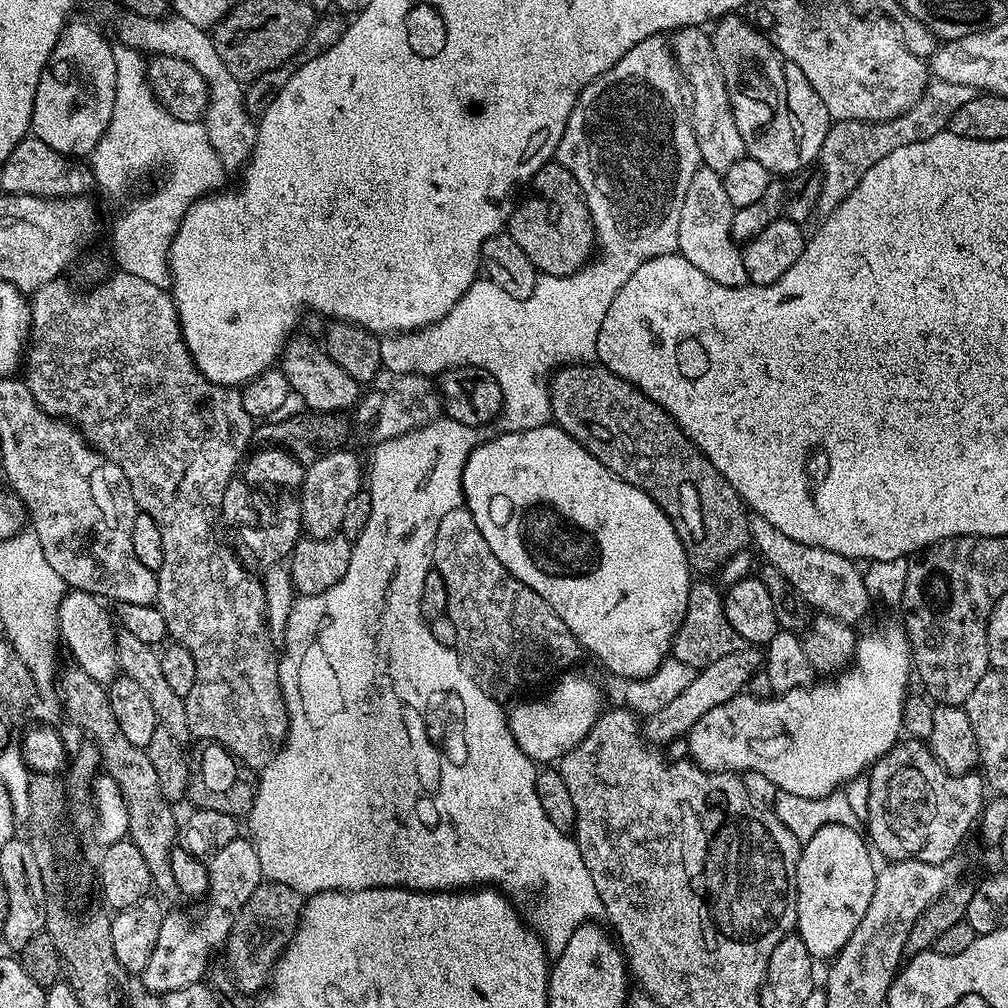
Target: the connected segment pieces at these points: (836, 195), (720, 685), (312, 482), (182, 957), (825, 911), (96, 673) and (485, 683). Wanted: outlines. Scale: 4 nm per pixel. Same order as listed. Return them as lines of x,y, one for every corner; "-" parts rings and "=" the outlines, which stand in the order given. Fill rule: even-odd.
933,79
928,89
918,98
910,110
898,114
889,120
838,120
829,127
826,142
822,142
822,150
818,157
818,171
822,178
822,190
816,203
816,212
821,217
829,216
847,196
862,182
862,174
874,166
874,162
882,162
886,154
898,150
901,146
910,146
910,142
926,142
926,138
934,138
934,134
947,129
950,118
966,102
978,95
975,88
958,86
958,82
942,82
=
745,646
741,652
726,654
726,658
718,658
718,662
710,662
705,668
699,669
693,675
690,686
674,698
662,710
658,710
652,716
647,717
645,728
642,728
643,735
649,741
657,740
661,746
667,745
669,741
676,737
683,737
702,718
702,714
707,714
709,710
714,710
714,706
722,706
730,702
730,698
741,695
748,684
748,679
755,672
759,673
762,668
762,656
755,647
=
337,450
326,453
306,468
304,481
298,489
300,501
300,523
303,531
309,536
326,538
335,536
342,526
342,514
345,513
346,502
362,488
362,468
360,460
352,452
=
237,838
227,846
222,846
212,853
207,865
208,891
203,901
204,909
200,916
183,916
180,912
172,916
171,913
172,944
176,948
161,946
154,950
154,954
150,954
150,962
146,962
146,970
142,973
145,993
173,992
201,983
209,969
208,959
211,958
212,951
215,948
217,951
228,939
238,910
242,910
246,898
250,898
250,894
254,894
254,890
262,882
258,854
248,838
=
824,825
809,841
802,844
796,863
796,926
795,931
806,942
813,961
831,961
850,942
850,934
858,930
858,922
874,898
877,865
872,865
870,844
857,829
844,825
=
65,591
60,605
56,622
58,625
58,636
68,647
68,652
73,656
75,667
81,668
90,678
94,678
105,686
112,683
118,675
116,663
116,637
117,633
112,632
113,621
104,613
104,608
99,604
101,601
95,595
88,592
=
467,507
450,510
450,514
438,522
431,554
432,568
442,574
442,582
446,582
446,620
452,623
452,632
456,635
455,650
460,655
466,674
470,674
472,681
488,696
495,696
501,702
507,701
507,696
522,691
527,684
538,683
547,672
560,674
571,669
575,665
572,663
582,656
580,643
574,634
570,634
562,618
558,618
558,614
554,614
554,610
550,610
548,603
534,594
530,586
518,582
518,578
514,578
514,574
510,574
506,566
494,558
494,552
486,546
486,540
474,526

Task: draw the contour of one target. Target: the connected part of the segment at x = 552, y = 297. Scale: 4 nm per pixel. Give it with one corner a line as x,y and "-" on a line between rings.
663,35
652,36
649,40
638,42
638,46
634,46
622,58
618,58
618,62
614,62
614,66
610,66
610,70
606,70
597,80
590,82
590,86
582,89
580,97
576,99
574,110
568,115
566,130
562,134
559,148
556,149
555,159
566,170
570,170
570,174
576,179
581,192
584,193
584,201
590,210
590,218
596,231
598,251
584,267
574,274
569,276
541,275
534,286
534,294
530,294
530,298
525,300
507,299
497,284
493,284
487,278
478,278
472,283
470,290
466,290
466,294
462,294
462,298
458,298
458,302
450,312
430,327
422,328
418,332
385,335
380,340
381,365
387,371
389,368
392,374
416,374
421,370
428,374
436,374
444,372
448,368
481,368
494,377
502,390
504,411
498,417
498,424
501,424
499,427
503,431
525,432
526,430
541,428
543,424
549,423
552,420
552,407
550,406
546,381
549,379
550,373
569,364
589,363
596,354
598,330
602,330
602,318
606,318
606,310
610,310
610,306
614,302
614,294
618,294
618,290
622,290
626,278
630,278
630,274
634,274
634,270
638,270
638,266
642,266
642,262
646,262
650,258
665,256
671,252
676,252
678,249
678,214
682,210
682,202
686,202
686,189
690,186
690,178
694,178
694,174
702,166
698,142
694,138
692,121
688,118
685,101
684,104
680,101
680,92
682,96
680,70
676,67
676,59
672,56
669,41

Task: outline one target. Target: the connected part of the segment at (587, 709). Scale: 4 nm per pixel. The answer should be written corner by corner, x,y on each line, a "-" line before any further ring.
576,671
561,675
552,692
546,693
541,700
528,700
507,713
508,729
512,732
514,742
518,742
522,754
534,762
559,762
571,748
582,742
582,738
586,738
600,717
602,705
599,686
590,677

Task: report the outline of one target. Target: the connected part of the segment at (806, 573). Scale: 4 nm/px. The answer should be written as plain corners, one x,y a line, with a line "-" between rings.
758,515
749,519
748,531
755,551
760,556
765,556
763,559
767,564
782,570
786,582
794,586
797,596
805,605
813,604
817,613
833,616
853,626
859,625
859,620
868,612
870,595
864,585
864,577
854,570
852,561
842,554
834,554
818,546
794,542
794,538
786,538
782,530
778,530
770,522
766,522
766,518

